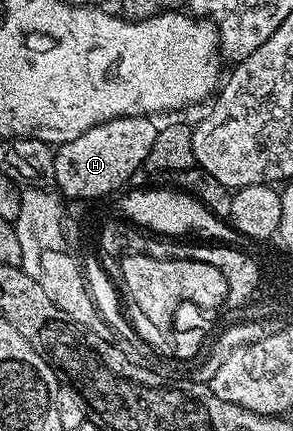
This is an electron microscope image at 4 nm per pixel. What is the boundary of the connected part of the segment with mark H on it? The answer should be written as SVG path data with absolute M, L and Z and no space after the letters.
M119 116L115 120L104 120L103 123L93 126L89 130L85 130L85 134L81 134L69 142L58 145L57 151L55 152L56 180L54 187L58 189L64 197L68 198L68 196L76 196L79 200L91 200L94 196L107 196L110 192L115 191L115 193L118 193L120 191L118 188L121 187L122 184L125 183L126 180L138 170L138 168L142 169L144 165L146 165L149 150L153 150L153 138L157 138L157 134L159 133L159 128L155 123L156 121L154 119L145 116Z

